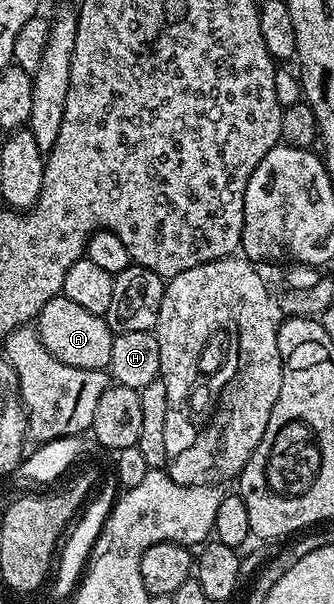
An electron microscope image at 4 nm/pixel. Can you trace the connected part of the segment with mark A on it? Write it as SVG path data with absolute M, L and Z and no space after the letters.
M58 295L42 306L38 312L36 330L44 349L48 349L52 357L64 361L64 365L97 371L109 368L115 332L111 331L103 316L88 313L88 309L76 305L76 301L68 301L66 295Z

